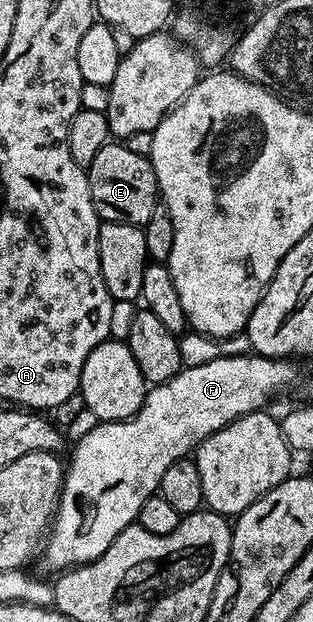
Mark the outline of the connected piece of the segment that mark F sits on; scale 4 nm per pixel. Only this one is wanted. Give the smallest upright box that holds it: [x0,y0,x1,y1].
[42,355,295,573]

